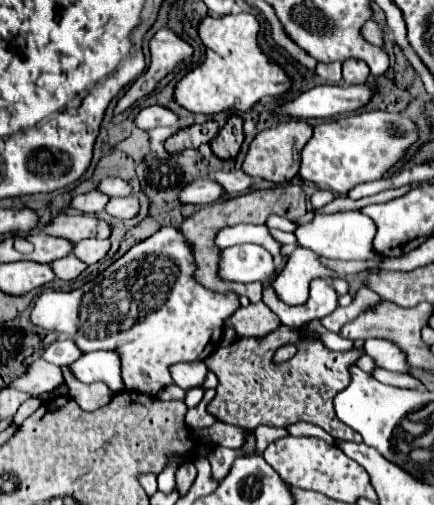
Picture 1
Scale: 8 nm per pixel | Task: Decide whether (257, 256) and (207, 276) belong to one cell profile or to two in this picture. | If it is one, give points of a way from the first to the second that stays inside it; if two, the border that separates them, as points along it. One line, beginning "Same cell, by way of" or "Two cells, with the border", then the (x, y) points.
Two cells, with the border (221, 250), (219, 254), (219, 269), (217, 274), (219, 274), (219, 278), (222, 281), (238, 282), (245, 284), (253, 282), (263, 282)

